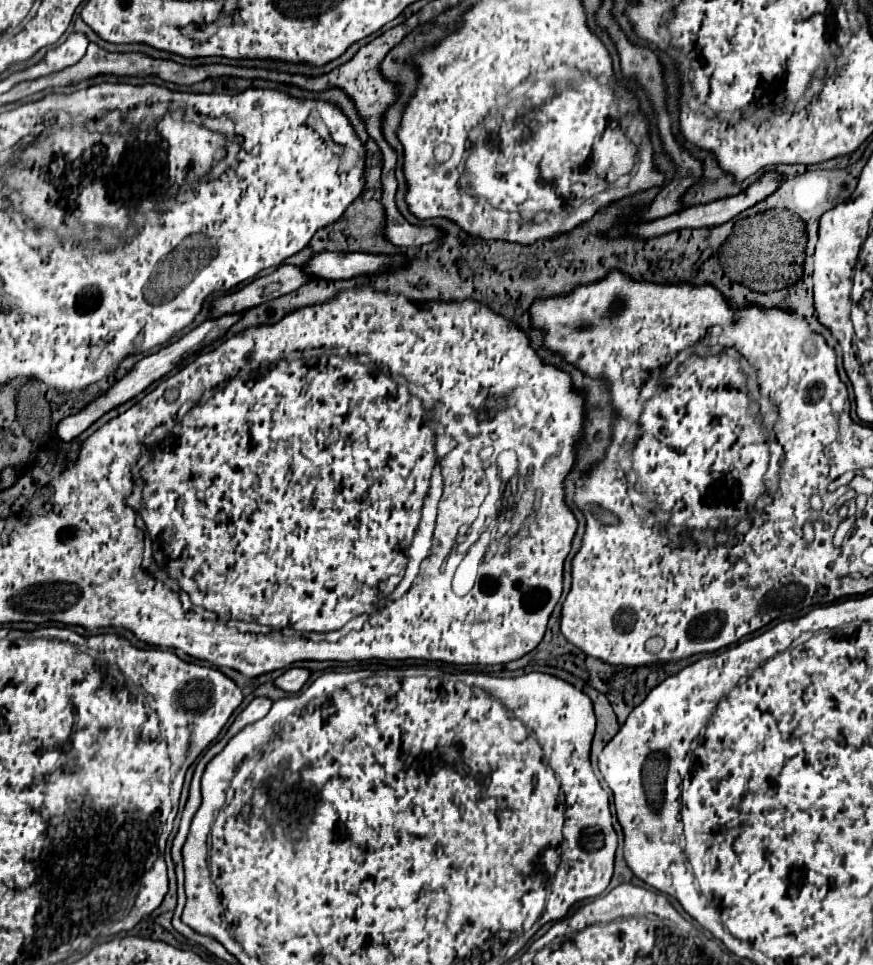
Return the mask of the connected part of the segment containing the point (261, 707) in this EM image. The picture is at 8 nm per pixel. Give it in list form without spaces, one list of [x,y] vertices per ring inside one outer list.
[[[255,698],[237,718],[235,718],[235,722],[233,722],[233,726],[241,726],[241,728],[245,728],[247,724],[251,724],[251,722],[257,722],[259,718],[263,718],[267,712],[269,712],[269,708],[271,708],[271,700],[269,698]]]

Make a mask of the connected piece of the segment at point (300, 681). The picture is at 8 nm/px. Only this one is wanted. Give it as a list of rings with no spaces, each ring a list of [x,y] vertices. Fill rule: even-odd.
[[[291,668],[291,670],[283,672],[279,678],[275,678],[275,686],[279,690],[283,690],[283,692],[293,694],[293,692],[301,690],[301,686],[307,682],[307,678],[309,678],[309,670],[305,670],[305,668]]]

